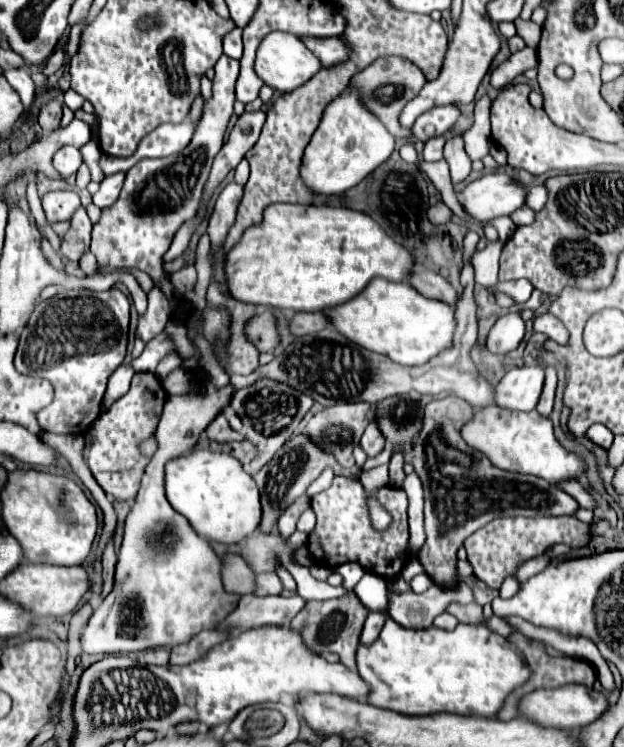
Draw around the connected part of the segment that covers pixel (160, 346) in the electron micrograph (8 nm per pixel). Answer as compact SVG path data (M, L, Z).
M160 333L160 335L156 335L152 341L146 343L142 355L132 361L132 367L134 367L134 371L150 371L150 373L154 373L154 371L156 371L156 365L160 363L160 359L162 359L166 353L174 351L174 349L176 349L176 347L174 347L174 343L170 341L170 337L168 337L166 333Z

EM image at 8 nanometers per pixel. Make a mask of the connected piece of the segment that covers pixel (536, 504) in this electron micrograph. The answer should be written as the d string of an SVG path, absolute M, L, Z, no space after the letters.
M458 397L430 401L424 409L424 425L414 453L406 455L422 479L426 499L426 543L418 551L418 561L430 579L442 589L452 589L456 585L456 551L462 547L464 539L490 521L514 515L574 515L578 509L578 503L568 493L548 483L546 479L502 471L494 467L482 453L470 449L460 437L460 427L466 423L466 419L472 417L472 413L474 409Z

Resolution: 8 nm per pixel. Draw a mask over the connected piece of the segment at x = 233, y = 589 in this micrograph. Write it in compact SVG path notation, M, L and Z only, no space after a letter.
M224 555L222 563L222 583L226 591L238 595L248 595L254 591L254 573L250 571L242 555Z

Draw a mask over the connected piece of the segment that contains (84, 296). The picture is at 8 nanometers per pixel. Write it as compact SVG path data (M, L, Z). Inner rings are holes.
M116 287L102 293L90 289L62 291L36 305L20 333L16 369L32 377L44 377L54 385L54 403L38 413L44 431L84 435L98 419L108 377L126 357L128 323L130 301Z

